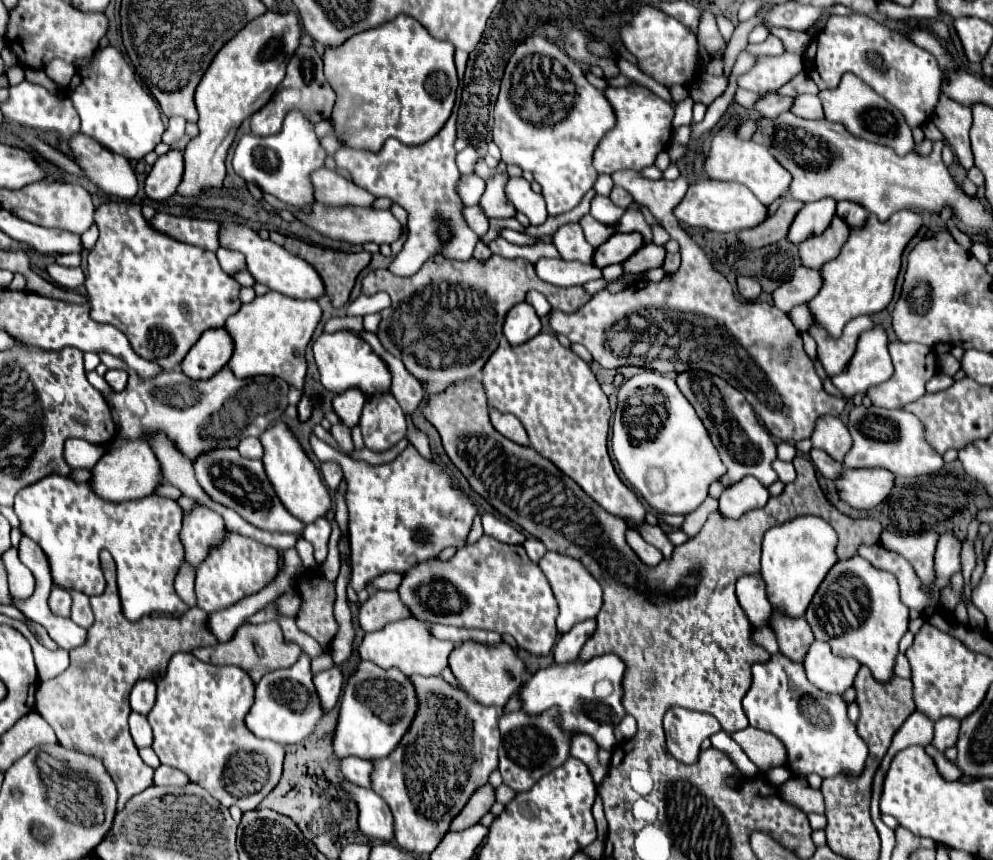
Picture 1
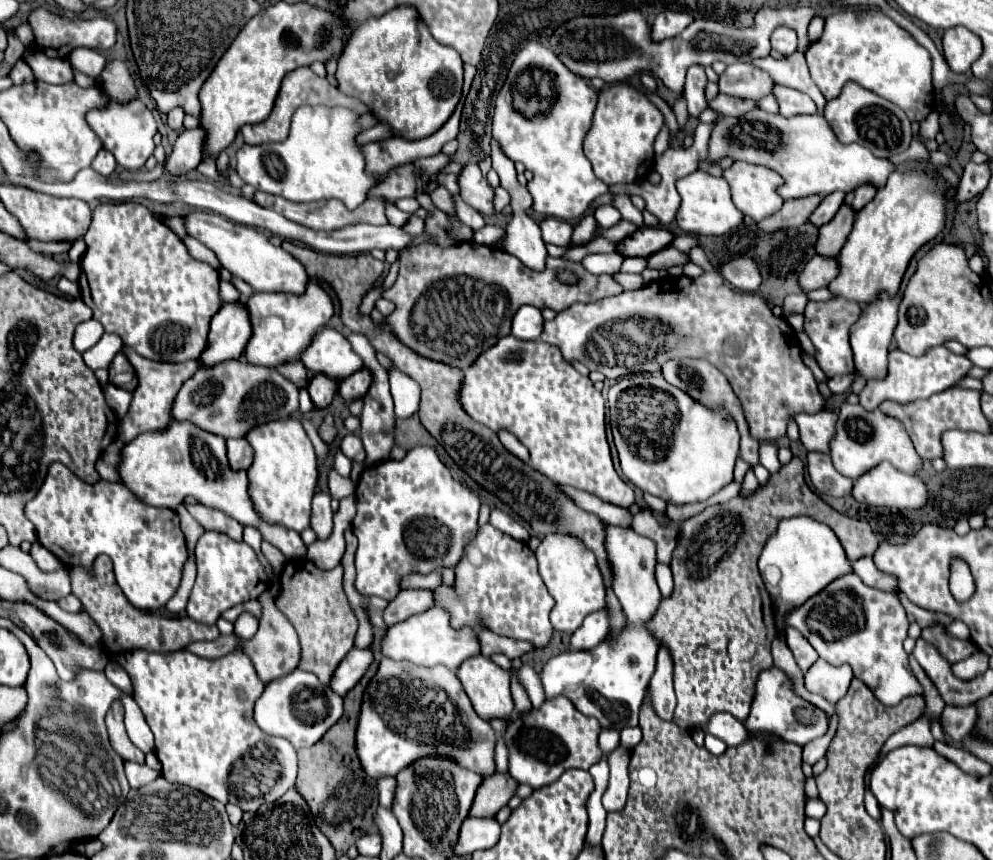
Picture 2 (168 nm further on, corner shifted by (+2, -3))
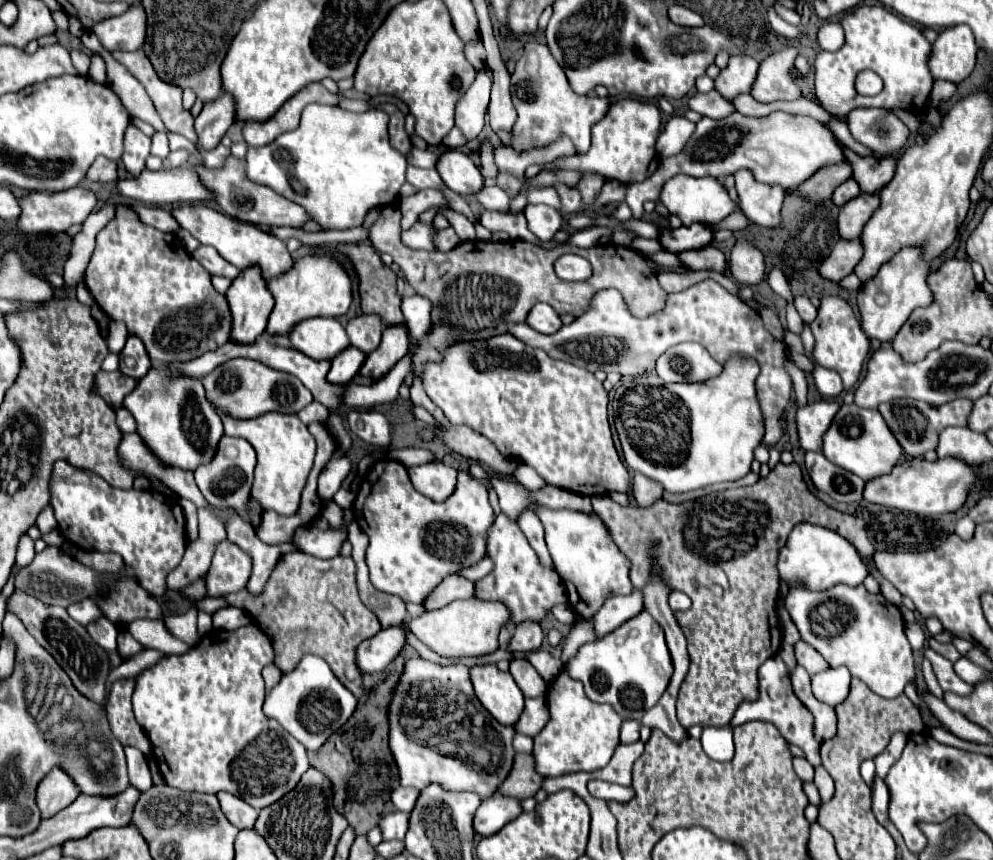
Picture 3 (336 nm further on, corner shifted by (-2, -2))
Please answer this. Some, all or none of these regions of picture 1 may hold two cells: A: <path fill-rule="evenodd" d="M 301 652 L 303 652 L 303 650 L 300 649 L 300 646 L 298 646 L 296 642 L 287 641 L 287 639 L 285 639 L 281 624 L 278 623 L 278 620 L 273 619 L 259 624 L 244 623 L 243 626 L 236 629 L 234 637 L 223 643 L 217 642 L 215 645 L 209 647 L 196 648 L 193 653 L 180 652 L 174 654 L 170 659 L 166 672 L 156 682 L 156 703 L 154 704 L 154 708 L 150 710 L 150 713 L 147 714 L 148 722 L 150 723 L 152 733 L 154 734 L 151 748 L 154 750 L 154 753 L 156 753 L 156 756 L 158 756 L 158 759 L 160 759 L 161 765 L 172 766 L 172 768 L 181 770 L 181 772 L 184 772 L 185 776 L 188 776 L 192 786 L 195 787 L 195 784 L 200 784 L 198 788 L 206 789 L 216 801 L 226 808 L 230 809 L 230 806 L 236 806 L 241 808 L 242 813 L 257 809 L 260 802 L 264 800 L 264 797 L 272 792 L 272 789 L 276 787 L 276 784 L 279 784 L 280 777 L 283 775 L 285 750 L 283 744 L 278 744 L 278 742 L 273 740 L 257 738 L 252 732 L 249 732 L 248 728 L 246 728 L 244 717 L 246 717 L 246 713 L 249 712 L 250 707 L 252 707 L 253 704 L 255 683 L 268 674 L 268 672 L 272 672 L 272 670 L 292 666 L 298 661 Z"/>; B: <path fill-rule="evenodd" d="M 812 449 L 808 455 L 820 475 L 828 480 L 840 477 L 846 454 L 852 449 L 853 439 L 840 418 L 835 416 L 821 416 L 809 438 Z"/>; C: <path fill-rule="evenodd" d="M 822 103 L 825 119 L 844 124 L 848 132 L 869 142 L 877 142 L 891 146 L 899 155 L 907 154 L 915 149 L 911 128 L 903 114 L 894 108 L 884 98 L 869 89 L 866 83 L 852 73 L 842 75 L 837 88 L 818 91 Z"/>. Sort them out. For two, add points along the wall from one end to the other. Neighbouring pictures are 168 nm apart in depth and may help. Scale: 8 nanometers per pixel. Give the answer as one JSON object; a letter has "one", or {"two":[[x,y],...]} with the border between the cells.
{"A":{"two":[[192,653],[208,663],[240,667],[254,683]]},"B":{"two":[[813,447],[823,449],[833,459],[839,460],[842,463]]},"C":"one"}

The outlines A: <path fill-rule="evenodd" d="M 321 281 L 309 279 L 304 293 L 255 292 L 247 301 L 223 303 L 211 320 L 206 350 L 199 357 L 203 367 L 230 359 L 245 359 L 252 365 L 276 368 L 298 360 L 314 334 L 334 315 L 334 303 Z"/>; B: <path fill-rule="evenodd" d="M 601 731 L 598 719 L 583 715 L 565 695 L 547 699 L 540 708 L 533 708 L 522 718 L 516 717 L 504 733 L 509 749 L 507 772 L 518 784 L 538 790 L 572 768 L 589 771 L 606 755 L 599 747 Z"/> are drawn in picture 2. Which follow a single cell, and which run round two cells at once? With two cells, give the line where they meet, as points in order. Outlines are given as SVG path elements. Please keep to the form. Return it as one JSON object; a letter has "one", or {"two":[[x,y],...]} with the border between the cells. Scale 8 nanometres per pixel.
{"A":{"two":[[245,302],[252,331],[242,353],[244,358]]},"B":"one"}

